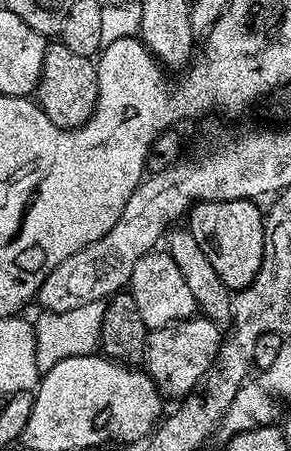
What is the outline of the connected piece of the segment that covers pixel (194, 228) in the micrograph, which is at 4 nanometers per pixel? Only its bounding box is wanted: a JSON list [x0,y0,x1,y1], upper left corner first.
[189,199,265,293]

